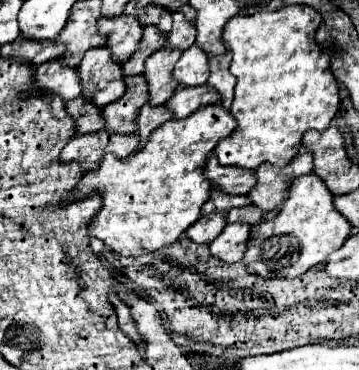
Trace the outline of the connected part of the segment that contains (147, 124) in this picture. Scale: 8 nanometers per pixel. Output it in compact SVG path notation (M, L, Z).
M149 102L141 108L139 118L137 118L137 134L141 140L149 140L149 134L161 126L163 122L167 122L169 118L173 118L173 112L167 106L149 106Z

